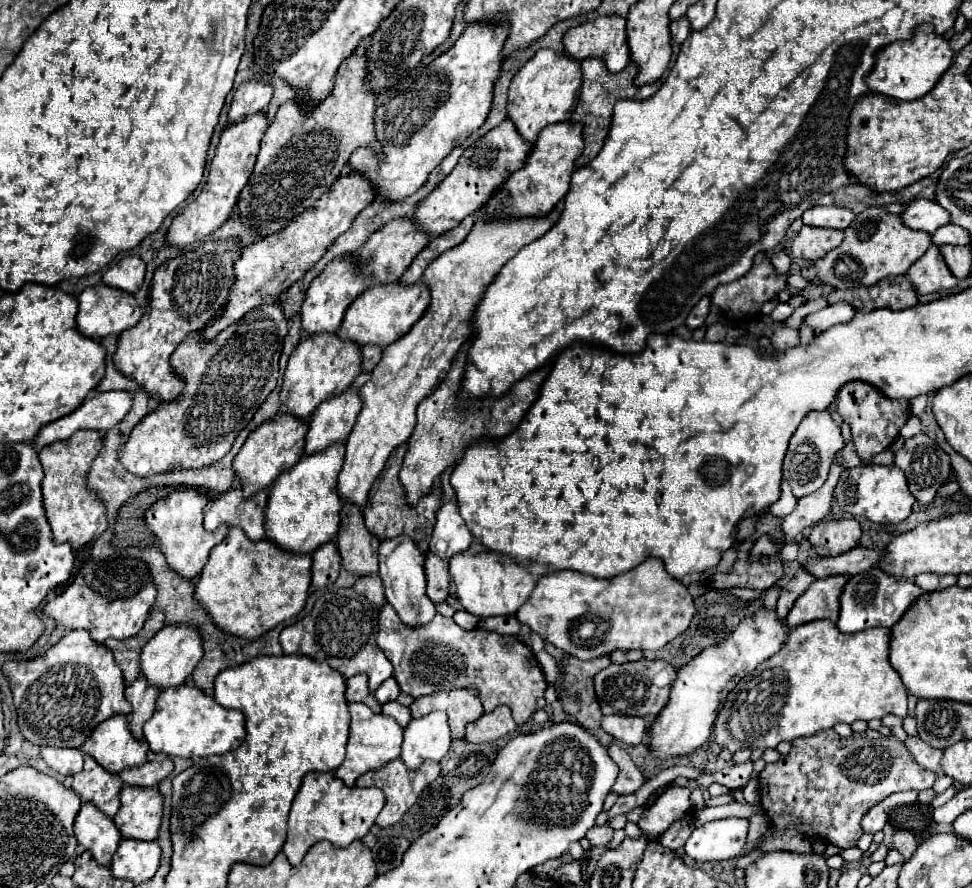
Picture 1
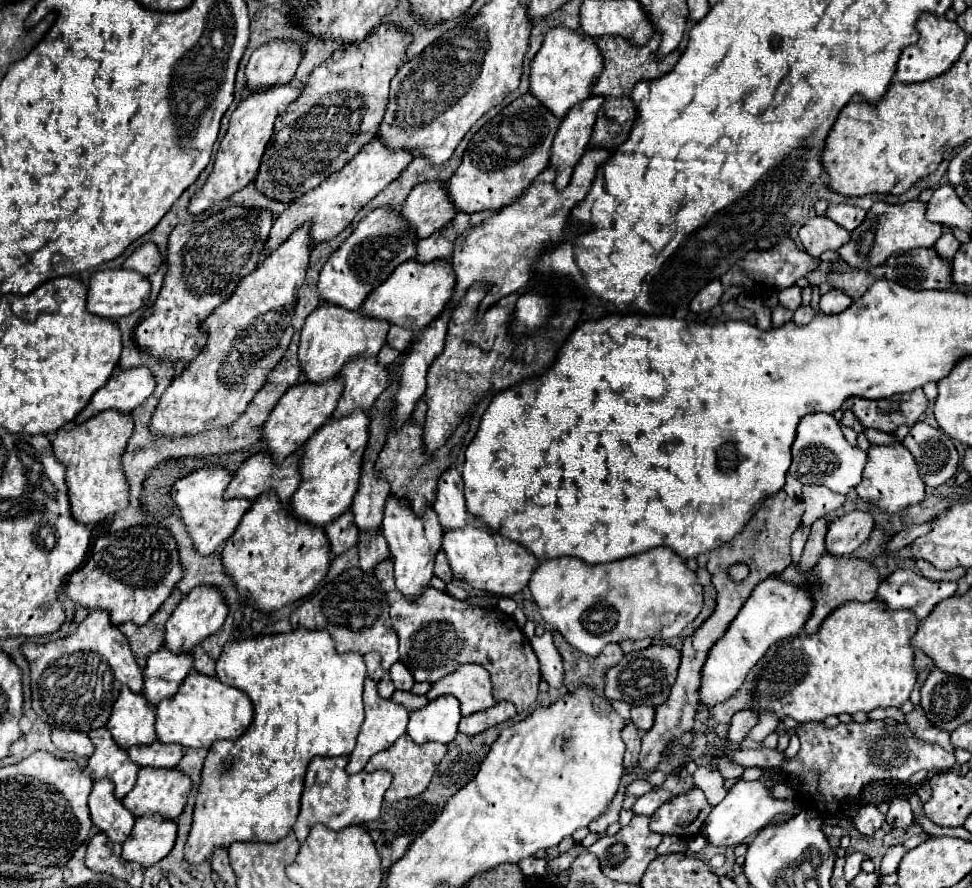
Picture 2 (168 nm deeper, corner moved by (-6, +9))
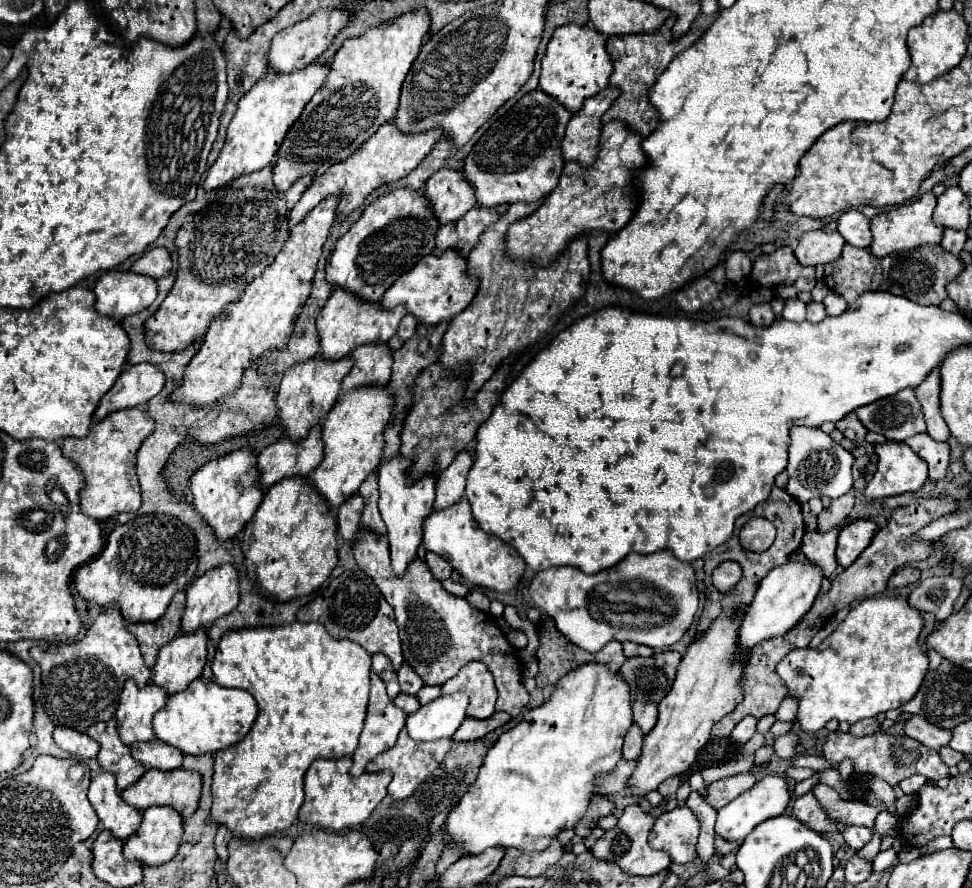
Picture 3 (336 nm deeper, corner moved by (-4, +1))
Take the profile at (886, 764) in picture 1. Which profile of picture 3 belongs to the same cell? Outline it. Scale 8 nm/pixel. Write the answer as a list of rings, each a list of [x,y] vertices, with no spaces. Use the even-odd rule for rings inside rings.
[[[835,731],[829,733],[825,745],[823,745],[823,757],[831,761],[833,765],[839,765],[845,757],[853,761],[855,773],[867,773],[867,775],[879,775],[883,777],[891,787],[899,785],[901,779],[911,777],[915,773],[925,775],[929,781],[939,781],[941,777],[949,777],[949,767],[941,761],[939,753],[935,749],[927,749],[919,741],[911,737],[901,737],[901,735],[889,735],[889,733],[873,733],[865,737],[853,737],[851,733]]]

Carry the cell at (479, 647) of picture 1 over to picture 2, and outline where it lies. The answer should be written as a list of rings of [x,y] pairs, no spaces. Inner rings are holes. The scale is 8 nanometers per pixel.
[[[385,561],[385,565],[381,565],[381,569],[377,569],[377,577],[385,589],[387,603],[391,607],[391,623],[399,635],[401,661],[409,669],[409,673],[413,675],[415,681],[435,683],[435,681],[455,673],[455,669],[465,663],[479,663],[491,673],[495,701],[511,701],[517,707],[517,711],[527,711],[535,703],[537,693],[539,693],[539,683],[541,683],[539,661],[537,661],[537,655],[535,655],[529,639],[525,637],[525,633],[521,631],[521,627],[517,625],[517,621],[511,615],[501,613],[501,609],[497,609],[497,607],[477,607],[477,605],[469,605],[467,601],[457,601],[451,595],[437,591],[433,587],[425,589],[425,595],[419,597],[417,601],[409,601],[395,587],[391,561]]]

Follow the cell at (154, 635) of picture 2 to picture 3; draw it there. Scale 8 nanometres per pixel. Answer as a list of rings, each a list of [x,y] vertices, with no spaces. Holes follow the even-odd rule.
[[[185,591],[175,593],[171,605],[167,607],[167,613],[155,621],[155,623],[129,623],[127,629],[137,637],[143,659],[149,667],[155,665],[159,649],[175,639],[175,635],[181,631],[181,617],[185,609]]]

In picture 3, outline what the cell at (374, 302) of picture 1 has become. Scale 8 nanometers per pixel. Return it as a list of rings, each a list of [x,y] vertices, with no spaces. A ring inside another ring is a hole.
[[[447,249],[439,257],[437,255],[423,257],[423,261],[415,265],[415,269],[399,277],[399,281],[395,281],[395,285],[391,285],[391,289],[387,289],[387,293],[383,295],[381,305],[387,309],[395,305],[405,305],[407,311],[419,319],[419,323],[437,325],[445,319],[459,315],[473,301],[477,287],[479,287],[479,281],[467,275],[465,259],[459,257],[455,249]]]

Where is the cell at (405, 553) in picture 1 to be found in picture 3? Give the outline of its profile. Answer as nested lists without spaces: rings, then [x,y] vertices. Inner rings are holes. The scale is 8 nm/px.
[[[397,453],[395,457],[387,459],[379,467],[379,511],[387,525],[387,537],[391,545],[391,567],[397,575],[403,575],[409,561],[417,557],[417,547],[421,545],[423,537],[423,521],[431,513],[433,501],[435,501],[435,483],[437,477],[431,473],[419,481],[409,483],[409,471],[411,469],[411,457],[405,457]]]

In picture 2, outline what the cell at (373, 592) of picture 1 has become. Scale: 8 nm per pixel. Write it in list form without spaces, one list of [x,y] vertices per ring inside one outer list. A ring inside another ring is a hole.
[[[359,533],[359,565],[365,573],[375,573],[375,567],[389,559],[389,549],[381,533]]]

